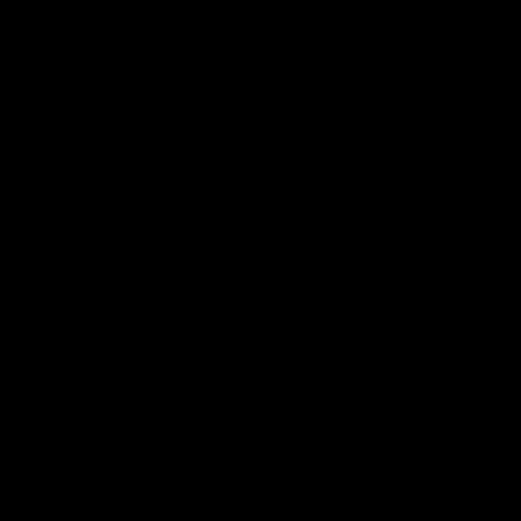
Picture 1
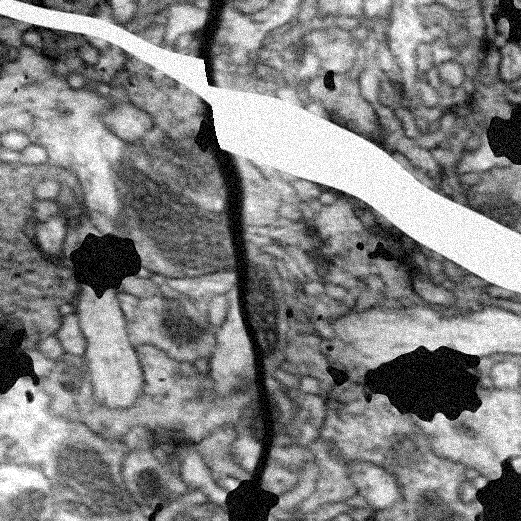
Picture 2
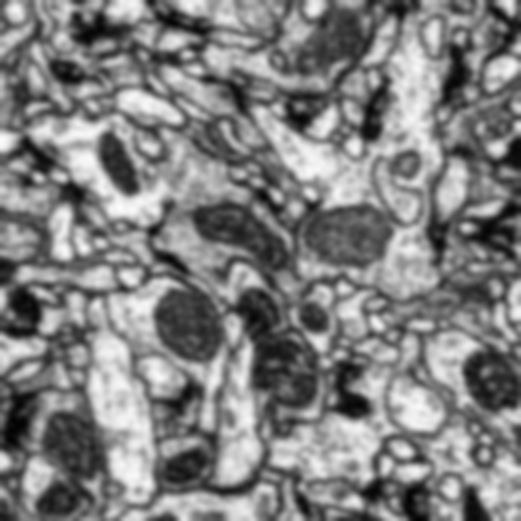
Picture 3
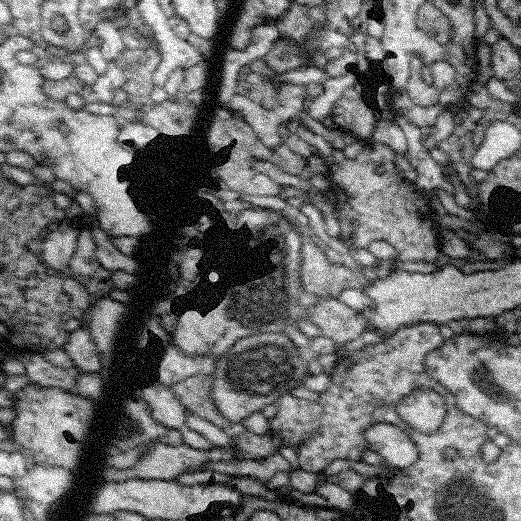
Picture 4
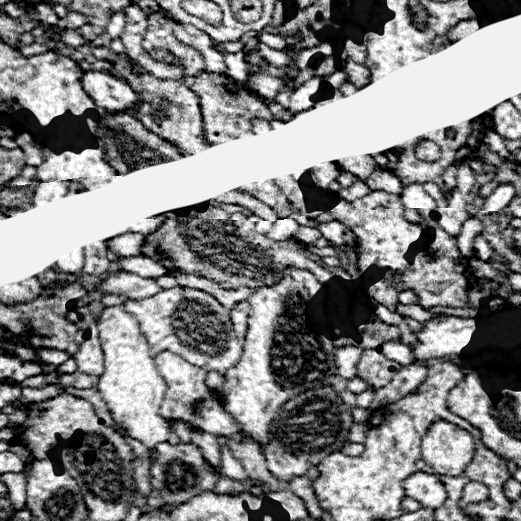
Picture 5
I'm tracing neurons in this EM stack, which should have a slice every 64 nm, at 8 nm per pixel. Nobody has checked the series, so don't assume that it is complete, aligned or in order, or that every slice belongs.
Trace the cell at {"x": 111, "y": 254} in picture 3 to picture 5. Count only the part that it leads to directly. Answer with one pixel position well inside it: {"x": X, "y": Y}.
{"x": 140, "y": 265}

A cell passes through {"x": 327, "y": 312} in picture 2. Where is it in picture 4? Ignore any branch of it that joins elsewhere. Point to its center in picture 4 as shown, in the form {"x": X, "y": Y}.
{"x": 320, "y": 278}

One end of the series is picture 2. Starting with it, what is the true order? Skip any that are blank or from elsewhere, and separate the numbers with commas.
2, 4, 5, 3

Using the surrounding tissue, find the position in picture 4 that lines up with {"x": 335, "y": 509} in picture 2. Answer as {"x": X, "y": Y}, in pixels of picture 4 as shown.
{"x": 342, "y": 464}

